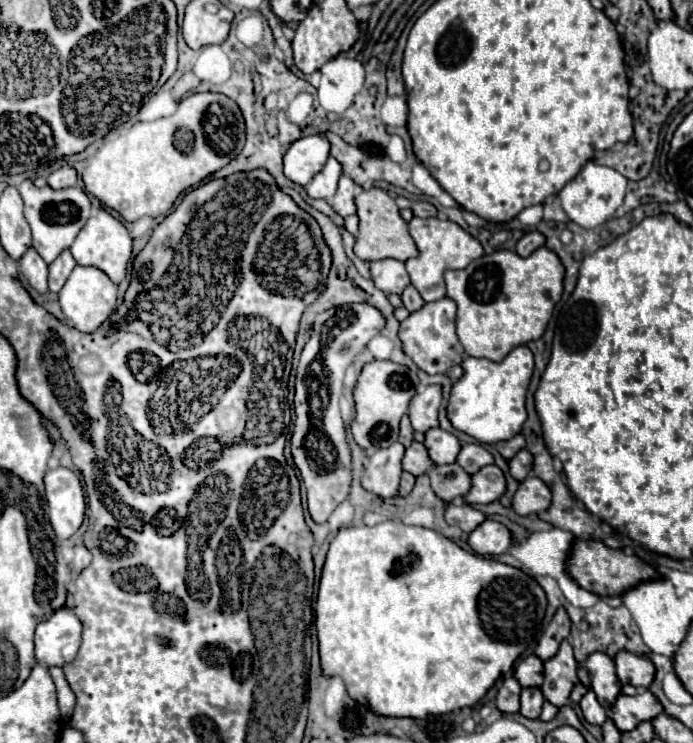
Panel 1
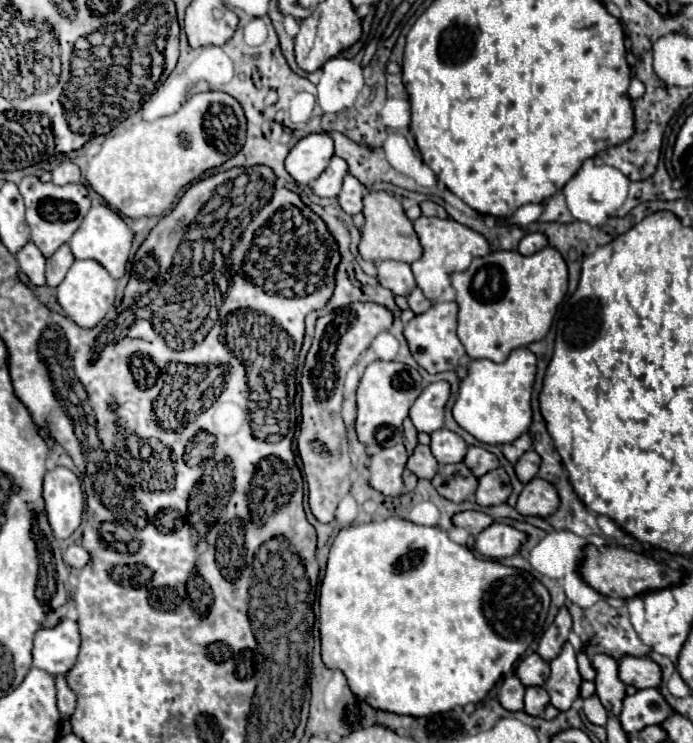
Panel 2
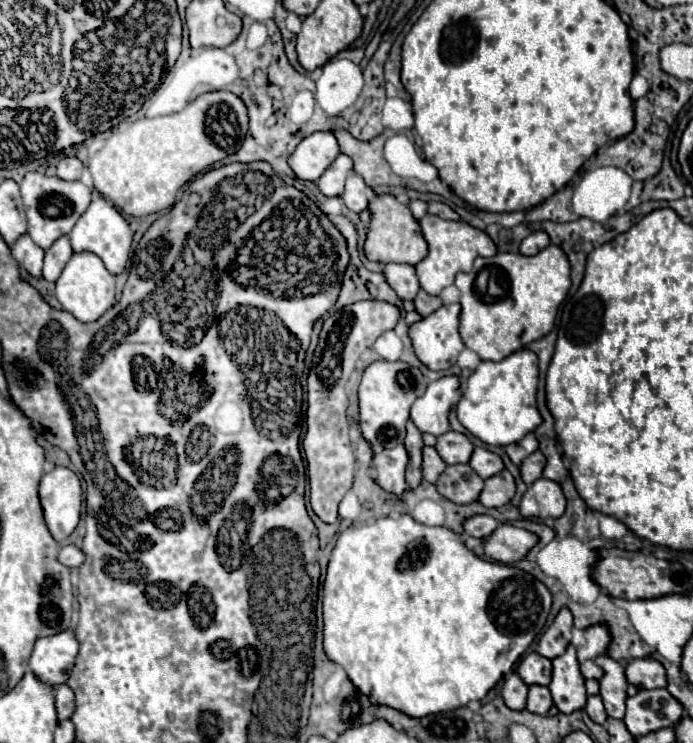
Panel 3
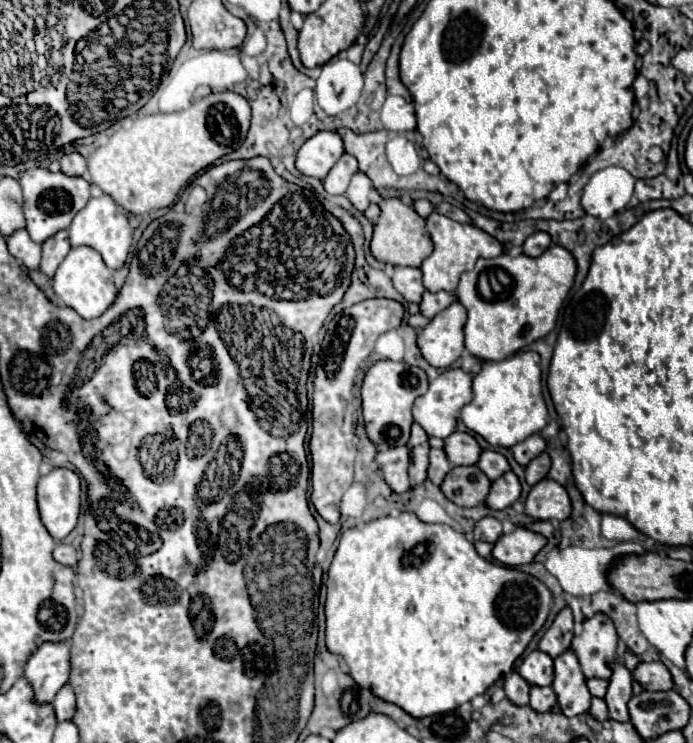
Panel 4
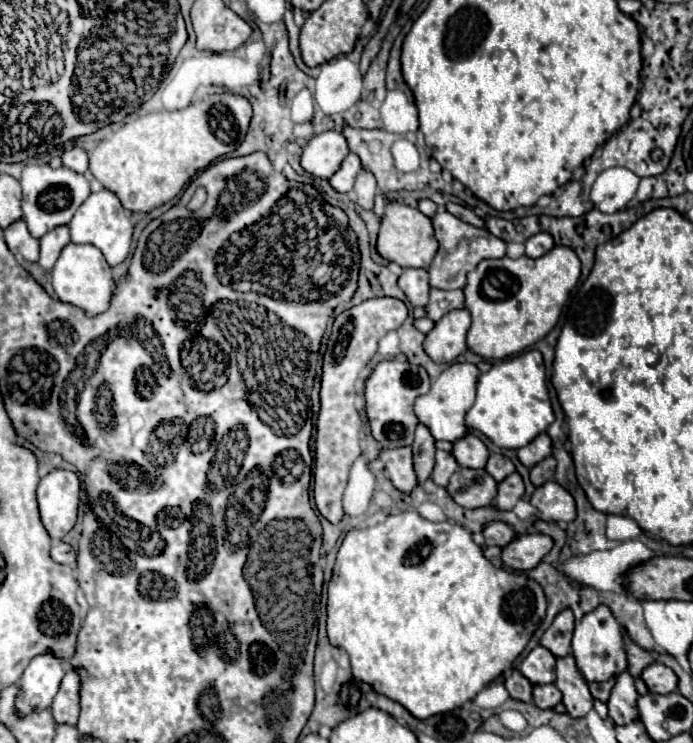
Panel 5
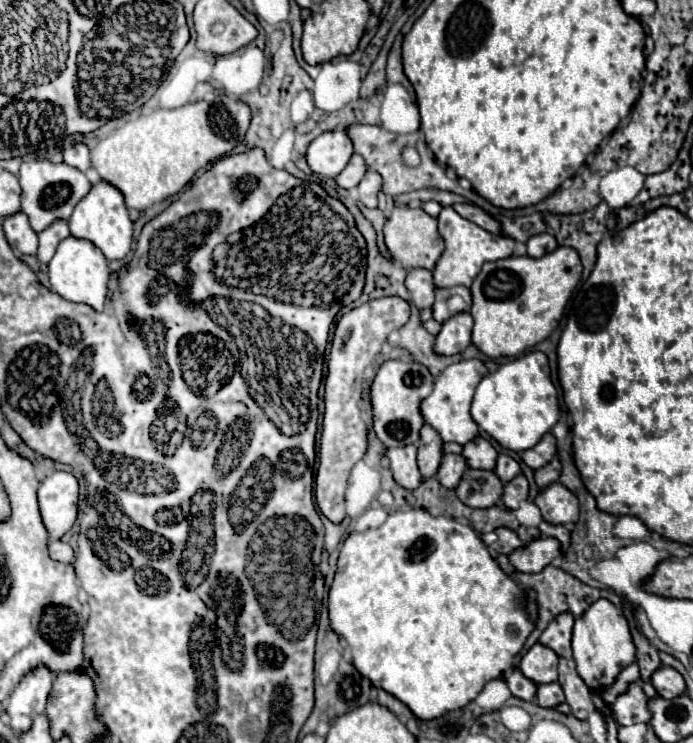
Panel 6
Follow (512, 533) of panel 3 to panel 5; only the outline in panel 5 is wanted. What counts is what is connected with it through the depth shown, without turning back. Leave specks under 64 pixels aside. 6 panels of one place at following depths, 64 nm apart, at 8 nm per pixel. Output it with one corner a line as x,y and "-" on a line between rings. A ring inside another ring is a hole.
532,534
532,536
516,536
504,550
502,560
514,570
532,570
536,568
542,558
552,550
554,540
544,534

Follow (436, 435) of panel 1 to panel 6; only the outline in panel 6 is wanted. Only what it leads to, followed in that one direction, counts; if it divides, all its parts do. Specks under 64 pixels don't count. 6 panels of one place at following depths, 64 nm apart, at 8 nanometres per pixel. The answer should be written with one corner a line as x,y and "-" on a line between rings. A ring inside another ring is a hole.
478,436
476,440
470,440
468,444
464,444
462,456
468,460
470,468
492,470
496,466
498,452
494,450
494,446
488,440
484,440
482,436

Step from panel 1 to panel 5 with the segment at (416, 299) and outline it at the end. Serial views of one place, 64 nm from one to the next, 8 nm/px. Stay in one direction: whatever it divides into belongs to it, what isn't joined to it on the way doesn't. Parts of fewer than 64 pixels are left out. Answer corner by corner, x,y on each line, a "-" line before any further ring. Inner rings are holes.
432,288
430,290
430,302
426,306
428,310
428,318
432,318
434,322
438,322
446,312
450,312
452,308
462,308
464,306
464,298
462,298
462,290
438,290

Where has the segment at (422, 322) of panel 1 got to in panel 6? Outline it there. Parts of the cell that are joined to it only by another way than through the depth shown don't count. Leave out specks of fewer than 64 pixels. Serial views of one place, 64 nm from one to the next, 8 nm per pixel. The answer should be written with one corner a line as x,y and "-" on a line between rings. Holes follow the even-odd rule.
460,312
450,320
446,320
442,324
440,334
436,336
436,344
434,344
436,352
444,356
452,356
466,350
472,344
472,326
474,320
470,312

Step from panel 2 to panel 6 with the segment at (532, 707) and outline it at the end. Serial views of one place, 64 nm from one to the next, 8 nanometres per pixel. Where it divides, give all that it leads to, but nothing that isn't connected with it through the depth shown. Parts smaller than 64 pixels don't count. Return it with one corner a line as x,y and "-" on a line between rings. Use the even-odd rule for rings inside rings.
556,682
540,684
538,694
536,694
536,702
544,708
556,708
558,704
562,704
564,702
564,692
562,692
560,684
556,684

